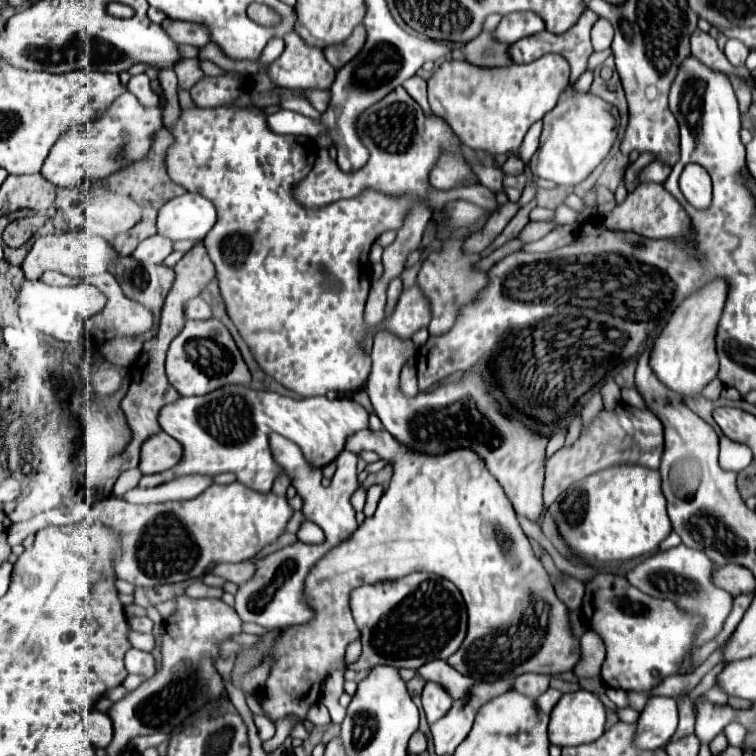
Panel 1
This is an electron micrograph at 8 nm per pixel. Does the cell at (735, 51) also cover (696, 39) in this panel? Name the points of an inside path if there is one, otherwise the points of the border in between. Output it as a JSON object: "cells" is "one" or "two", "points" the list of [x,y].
{"cells":"two","points":[[723,51],[726,54],[728,61],[734,67],[741,68],[743,70]]}

